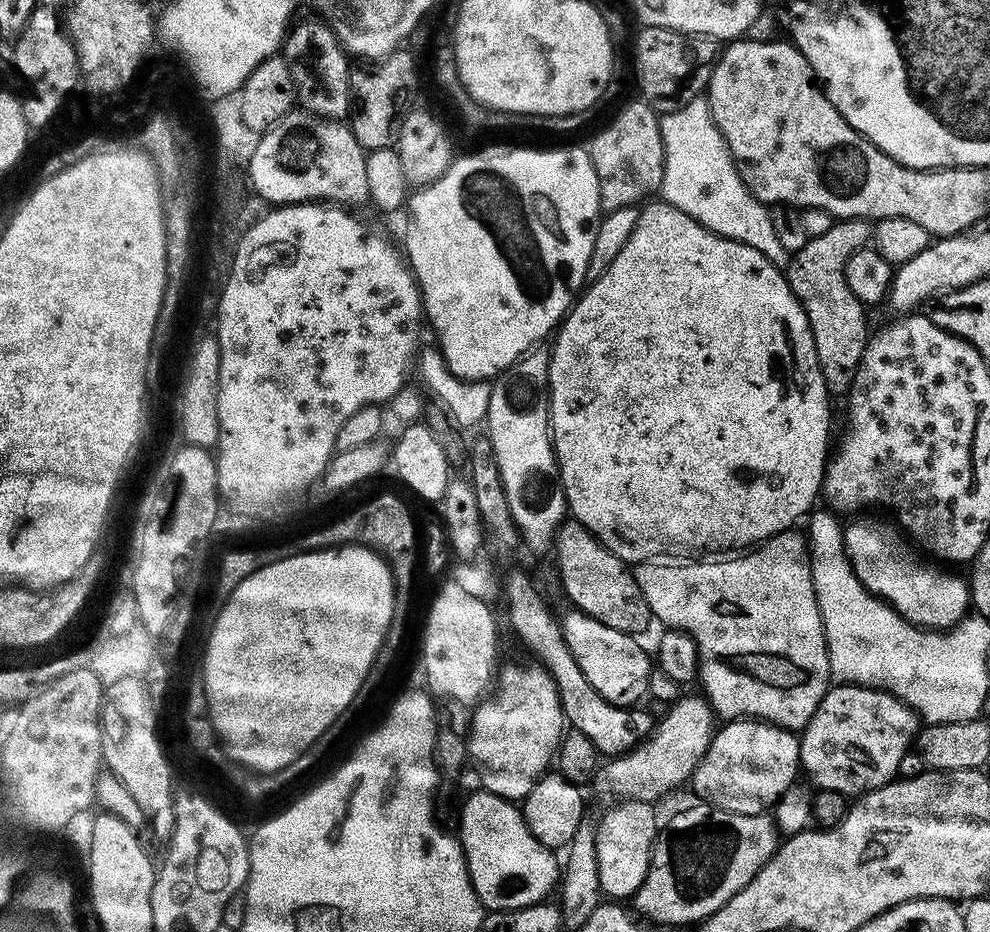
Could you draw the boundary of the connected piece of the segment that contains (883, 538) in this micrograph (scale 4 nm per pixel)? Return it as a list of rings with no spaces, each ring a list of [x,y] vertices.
[[[852,524],[844,528],[844,550],[856,577],[869,592],[891,604],[913,624],[928,630],[951,628],[964,618],[969,607],[967,583],[948,572],[923,568],[918,561],[911,560],[912,552],[904,545],[903,538],[899,536],[901,533],[889,524]]]

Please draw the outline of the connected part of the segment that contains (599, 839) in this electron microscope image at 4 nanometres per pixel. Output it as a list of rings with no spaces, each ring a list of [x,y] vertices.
[[[628,800],[616,804],[604,817],[599,817],[596,826],[596,861],[600,890],[605,897],[635,897],[648,873],[652,845],[656,843],[658,823],[651,803],[642,800]]]

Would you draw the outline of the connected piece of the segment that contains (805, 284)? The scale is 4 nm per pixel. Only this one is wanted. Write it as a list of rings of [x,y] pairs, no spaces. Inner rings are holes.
[[[837,219],[833,224],[836,224],[833,228],[828,228],[825,232],[818,233],[817,236],[815,233],[808,239],[806,246],[802,246],[802,250],[791,253],[786,264],[786,275],[792,293],[796,295],[798,302],[804,307],[804,313],[814,338],[822,378],[826,382],[829,393],[840,392],[840,394],[844,394],[852,387],[860,360],[864,356],[866,343],[866,335],[864,336],[864,312],[866,312],[866,308],[848,288],[848,284],[844,280],[844,263],[855,254],[856,249],[869,247],[874,236],[874,228],[869,221],[857,219]]]

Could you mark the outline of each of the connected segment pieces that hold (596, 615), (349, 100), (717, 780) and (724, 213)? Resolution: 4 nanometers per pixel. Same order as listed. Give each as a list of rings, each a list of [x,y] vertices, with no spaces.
[[[565,522],[560,525],[554,541],[556,564],[560,567],[560,584],[564,587],[566,595],[572,599],[571,607],[584,612],[592,619],[597,619],[601,624],[622,634],[639,637],[639,632],[648,628],[648,623],[653,623],[652,611],[648,608],[646,598],[638,586],[633,569],[625,561],[620,560],[605,544],[601,544],[588,529],[575,522]]]
[[[308,20],[298,24],[285,37],[282,54],[291,66],[291,77],[296,82],[299,103],[312,115],[341,121],[351,113],[354,100],[348,54],[332,29],[322,20]]]
[[[736,718],[725,724],[728,725],[721,732],[719,729],[713,735],[706,754],[696,767],[696,773],[692,775],[691,787],[696,787],[696,792],[700,795],[697,797],[727,812],[737,812],[747,816],[763,813],[771,809],[785,790],[797,779],[800,768],[799,735],[795,731],[761,722],[755,718]]]
[[[684,108],[665,112],[660,116],[660,129],[664,143],[664,181],[659,195],[663,203],[682,210],[714,234],[754,246],[770,263],[783,265],[786,253],[774,235],[771,211],[744,185],[728,143],[716,131],[712,112],[700,112],[700,116],[686,114]]]

